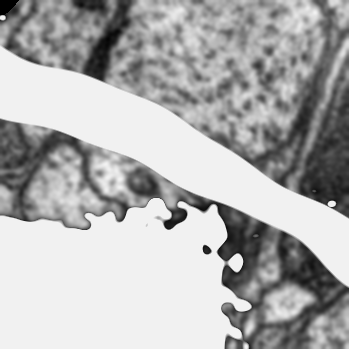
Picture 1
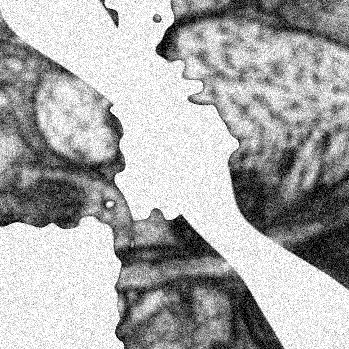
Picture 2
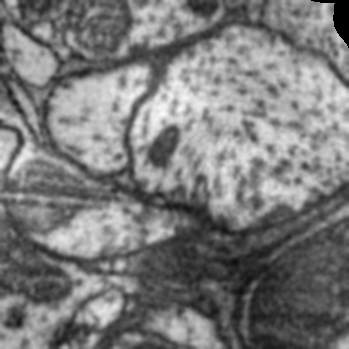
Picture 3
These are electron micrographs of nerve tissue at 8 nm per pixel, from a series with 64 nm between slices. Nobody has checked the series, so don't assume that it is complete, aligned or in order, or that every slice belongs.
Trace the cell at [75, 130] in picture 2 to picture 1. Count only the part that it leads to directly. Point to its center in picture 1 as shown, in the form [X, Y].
[59, 202]

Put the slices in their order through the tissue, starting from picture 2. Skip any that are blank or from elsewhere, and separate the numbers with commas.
2, 3, 1

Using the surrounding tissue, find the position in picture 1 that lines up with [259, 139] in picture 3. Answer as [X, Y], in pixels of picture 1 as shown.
[232, 81]

